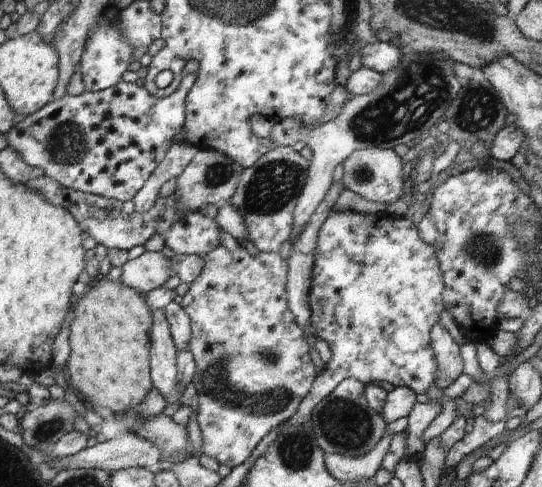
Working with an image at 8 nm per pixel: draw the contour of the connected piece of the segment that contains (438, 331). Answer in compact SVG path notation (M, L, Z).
M436 322L432 327L431 340L435 346L436 364L438 364L435 383L440 388L459 383L463 370L460 347L440 322Z

